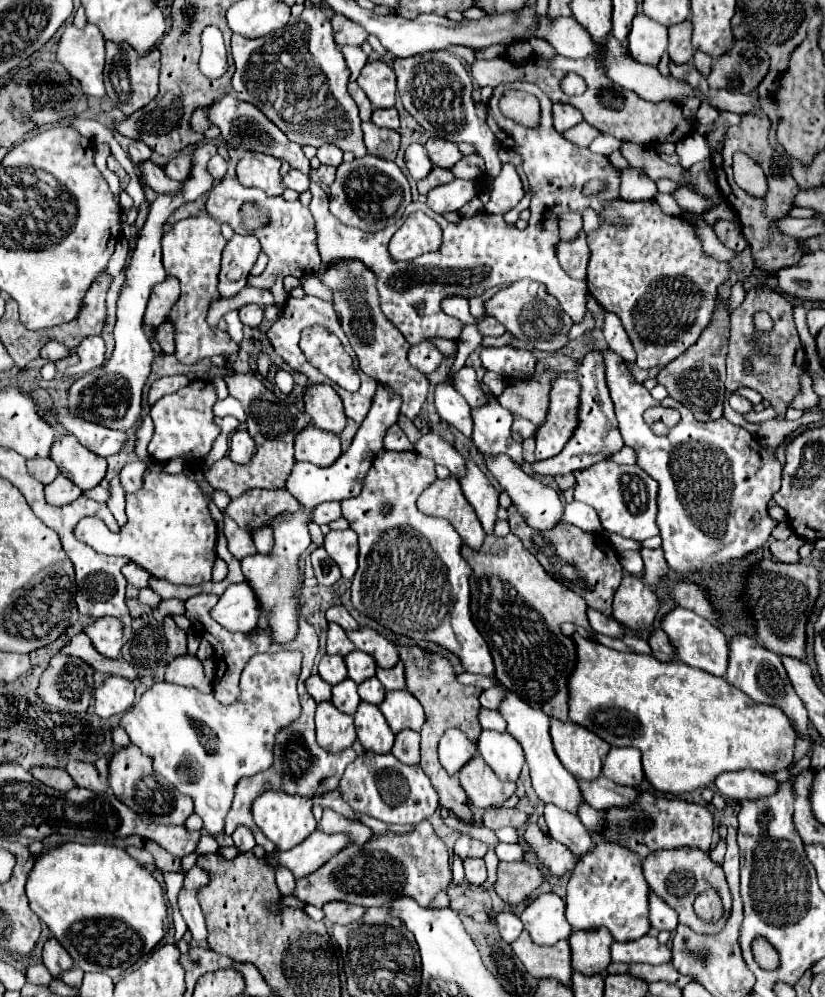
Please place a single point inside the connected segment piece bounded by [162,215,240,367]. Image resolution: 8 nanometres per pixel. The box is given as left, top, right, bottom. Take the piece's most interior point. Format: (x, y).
(191, 252)

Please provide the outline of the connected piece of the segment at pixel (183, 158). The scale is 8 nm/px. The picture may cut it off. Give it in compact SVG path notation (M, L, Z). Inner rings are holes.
M180 153L174 159L168 161L168 165L164 167L166 177L174 179L174 181L184 181L190 175L190 155Z

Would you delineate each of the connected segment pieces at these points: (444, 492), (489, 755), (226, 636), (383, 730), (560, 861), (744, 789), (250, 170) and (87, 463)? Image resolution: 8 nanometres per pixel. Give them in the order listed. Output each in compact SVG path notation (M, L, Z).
M456 477L436 479L424 489L418 497L418 509L426 515L448 519L470 549L480 549L486 533L478 525L478 517L474 517L474 509L470 509Z
M482 731L478 739L478 751L484 757L484 761L492 767L498 779L518 781L524 765L524 753L520 743L514 737L510 737L510 733Z
M202 593L202 595L196 595L196 597L190 597L184 601L186 605L186 617L192 621L192 627L194 631L206 639L212 647L214 647L214 659L218 665L222 667L216 667L216 679L214 679L214 697L222 703L222 705L230 705L236 701L238 693L240 693L240 687L238 687L238 681L240 681L240 673L244 669L244 665L250 661L252 655L256 653L266 653L268 649L276 649L270 641L270 633L268 629L256 633L256 635L248 635L248 633L232 633L228 629L224 629L222 625L218 625L212 617L210 617L210 609L218 603L218 597L216 595L208 595L208 593Z
M360 703L358 711L354 715L358 741L366 751L372 753L388 753L394 745L394 733L386 725L386 719L382 717L382 711L372 703Z
M530 821L528 829L524 833L524 839L530 843L530 847L538 853L538 861L550 869L556 875L564 875L566 871L572 871L576 865L576 857L570 853L570 849L566 849L566 845L546 837L540 833L538 823Z
M740 769L730 773L720 773L718 781L714 781L714 787L722 797L742 801L776 793L778 781L752 769Z
M246 151L236 167L238 181L244 187L264 189L268 195L282 195L282 177L280 177L280 161L276 157Z
M66 435L66 437L58 439L58 441L54 441L54 445L52 445L52 461L58 465L60 475L68 477L82 491L88 491L88 489L96 487L106 475L106 459L94 455L92 451L88 451L84 445L80 445L80 441L74 435Z

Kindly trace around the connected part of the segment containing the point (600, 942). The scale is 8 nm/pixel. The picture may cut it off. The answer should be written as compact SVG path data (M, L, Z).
M608 929L576 931L570 939L572 969L584 975L606 975L606 967L612 963L610 945L614 937Z

